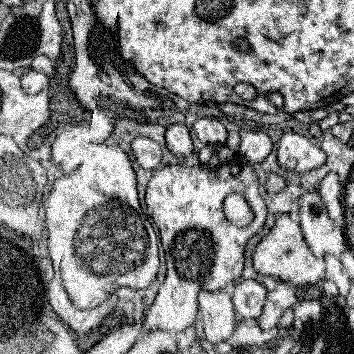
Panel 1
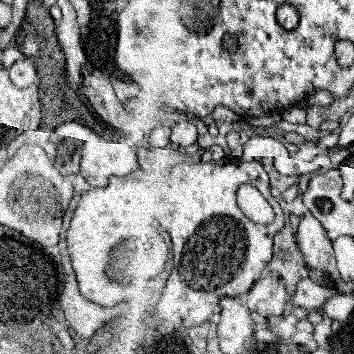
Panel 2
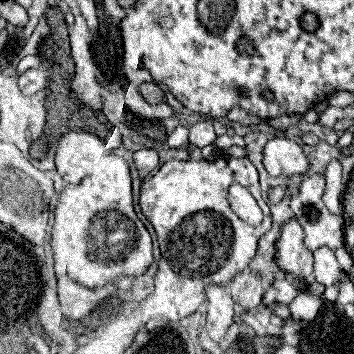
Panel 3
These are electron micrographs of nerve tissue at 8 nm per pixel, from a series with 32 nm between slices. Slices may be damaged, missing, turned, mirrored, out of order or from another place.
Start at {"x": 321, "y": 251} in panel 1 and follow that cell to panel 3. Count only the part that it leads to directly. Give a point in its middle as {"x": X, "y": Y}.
{"x": 322, "y": 231}

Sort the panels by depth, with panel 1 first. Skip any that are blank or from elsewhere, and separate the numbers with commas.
1, 3, 2

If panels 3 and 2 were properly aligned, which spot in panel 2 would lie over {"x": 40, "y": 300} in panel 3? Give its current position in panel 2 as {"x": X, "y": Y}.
{"x": 61, "y": 293}

